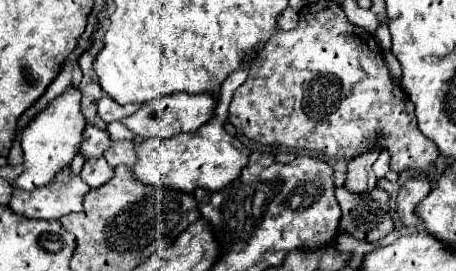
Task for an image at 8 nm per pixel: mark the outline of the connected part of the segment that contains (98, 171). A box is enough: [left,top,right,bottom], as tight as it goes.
[80,157,114,187]

